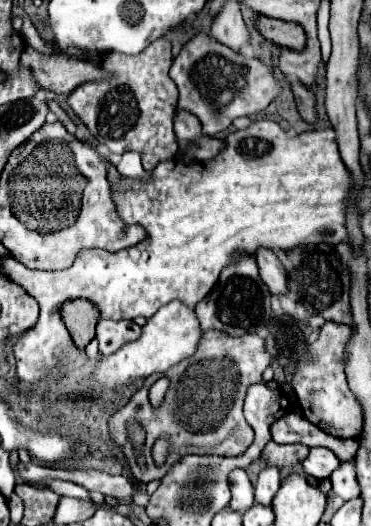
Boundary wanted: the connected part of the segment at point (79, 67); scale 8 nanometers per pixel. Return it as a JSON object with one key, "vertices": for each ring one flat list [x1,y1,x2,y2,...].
{"vertices":[[26,46,21,54,20,64,25,68,31,68,41,88,47,88,57,94,71,94,77,86,85,82,105,80,109,76,103,68,97,68,87,60,63,54,43,56,30,46]]}

